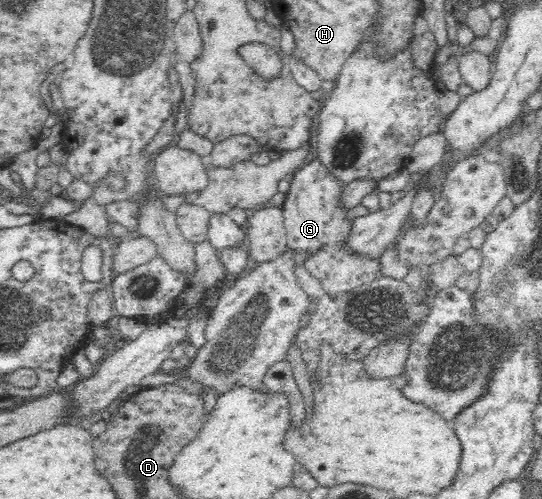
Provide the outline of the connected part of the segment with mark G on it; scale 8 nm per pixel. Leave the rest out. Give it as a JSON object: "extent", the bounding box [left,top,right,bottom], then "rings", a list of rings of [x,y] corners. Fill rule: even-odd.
{"extent":[282,158,382,295],"rings":[[[317,158],[304,165],[293,174],[291,185],[282,206],[287,234],[287,247],[299,254],[306,253],[305,266],[322,280],[326,293],[339,295],[344,291],[354,291],[366,280],[376,280],[382,276],[380,261],[376,258],[361,258],[349,255],[343,248],[343,240],[349,231],[351,220],[347,219],[349,210],[338,207],[338,195],[342,185],[332,179],[320,165]]]}

